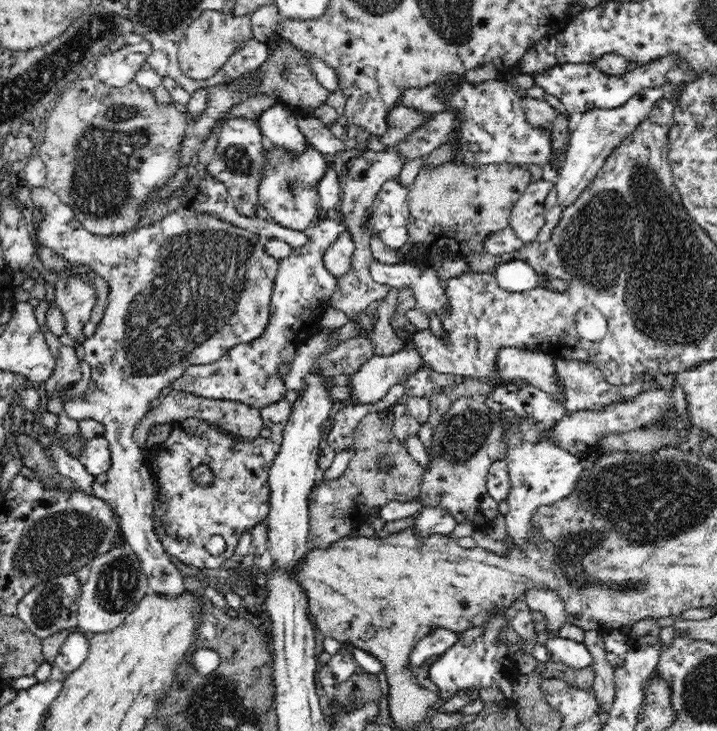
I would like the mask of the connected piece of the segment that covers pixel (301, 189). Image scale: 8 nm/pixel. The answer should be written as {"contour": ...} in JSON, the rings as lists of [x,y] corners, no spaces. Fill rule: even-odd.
{"contour":[[[310,143],[297,155],[288,153],[280,147],[264,150],[267,158],[265,177],[260,185],[260,204],[269,212],[272,218],[282,229],[292,230],[294,233],[305,232],[323,215],[317,198],[317,185],[330,167],[325,156],[314,149]]]}

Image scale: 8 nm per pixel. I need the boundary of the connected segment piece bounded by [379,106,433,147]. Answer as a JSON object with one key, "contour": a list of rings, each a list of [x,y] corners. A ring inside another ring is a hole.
{"contour":[[[393,106],[387,112],[387,129],[379,134],[379,140],[386,147],[395,146],[432,115],[431,112],[421,112],[415,108]]]}

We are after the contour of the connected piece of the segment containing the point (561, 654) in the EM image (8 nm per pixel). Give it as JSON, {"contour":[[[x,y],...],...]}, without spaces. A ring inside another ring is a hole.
{"contour":[[[554,637],[548,639],[544,645],[548,649],[550,660],[573,670],[582,670],[592,662],[591,654],[583,643]]]}

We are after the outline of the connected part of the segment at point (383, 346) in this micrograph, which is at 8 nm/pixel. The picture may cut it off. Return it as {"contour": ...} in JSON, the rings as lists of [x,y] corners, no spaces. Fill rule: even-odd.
{"contour":[[[391,287],[388,296],[385,296],[378,306],[377,321],[369,336],[373,344],[373,354],[376,356],[390,356],[402,350],[407,344],[407,339],[400,339],[390,325],[390,316],[394,314],[398,304],[398,293],[397,288]]]}

